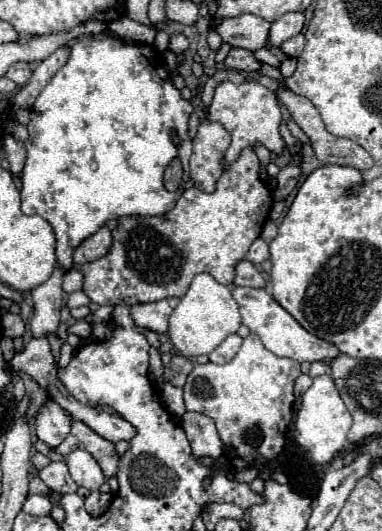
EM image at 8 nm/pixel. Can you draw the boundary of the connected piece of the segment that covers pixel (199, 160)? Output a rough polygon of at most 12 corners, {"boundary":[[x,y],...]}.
{"boundary":[[200,122],[190,176],[212,192],[222,176],[230,134],[218,122]]}

